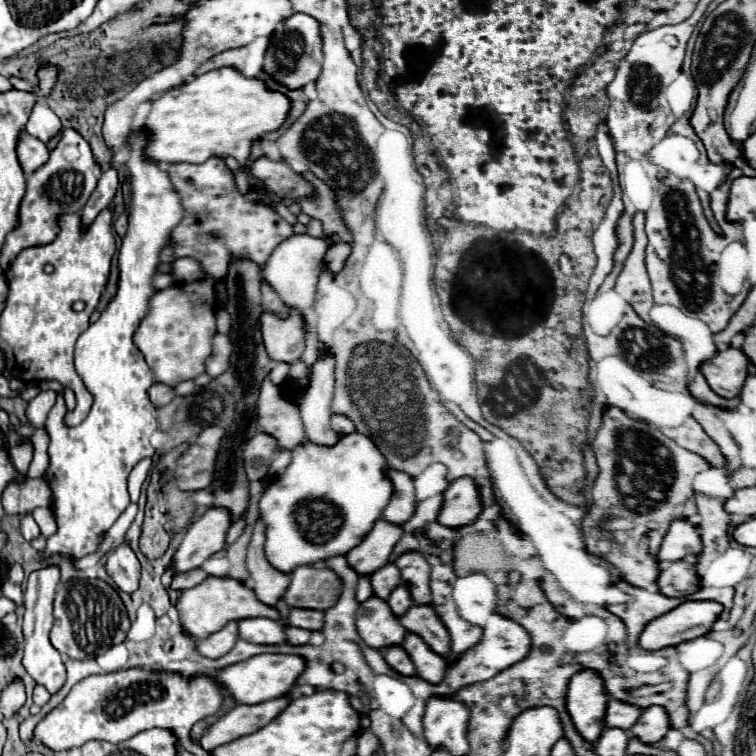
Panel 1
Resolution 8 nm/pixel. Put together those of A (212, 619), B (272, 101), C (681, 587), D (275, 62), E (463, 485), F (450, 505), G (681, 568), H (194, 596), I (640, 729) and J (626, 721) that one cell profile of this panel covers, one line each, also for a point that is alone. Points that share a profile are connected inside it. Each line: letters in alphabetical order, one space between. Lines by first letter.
A H
B
C G
D
E F
I
J

